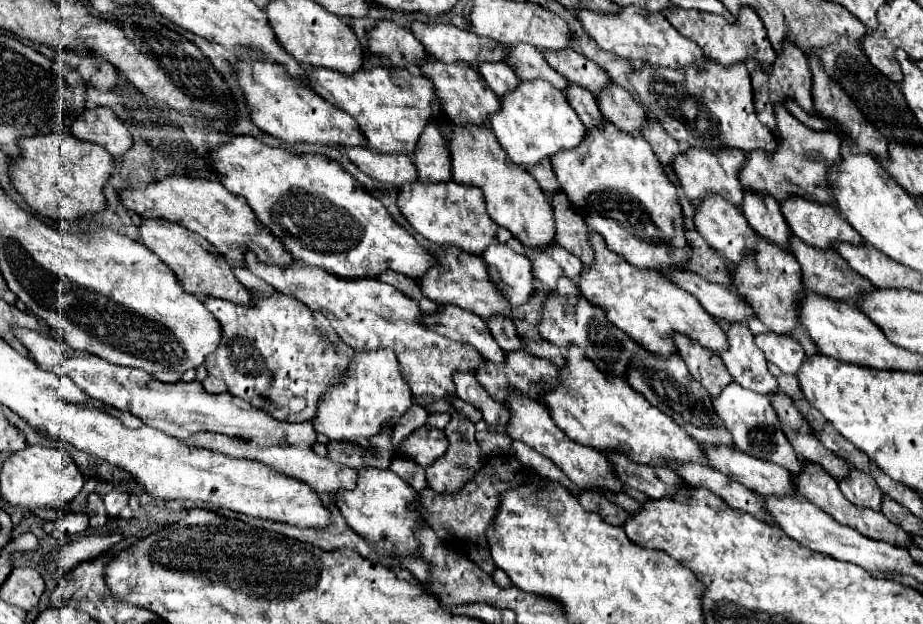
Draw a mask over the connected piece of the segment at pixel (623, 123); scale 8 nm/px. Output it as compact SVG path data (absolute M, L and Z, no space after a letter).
M610 83L606 89L602 89L602 93L596 95L596 101L604 119L612 121L630 135L640 135L646 111L640 103L632 99L632 95L626 89L622 89L616 83Z

